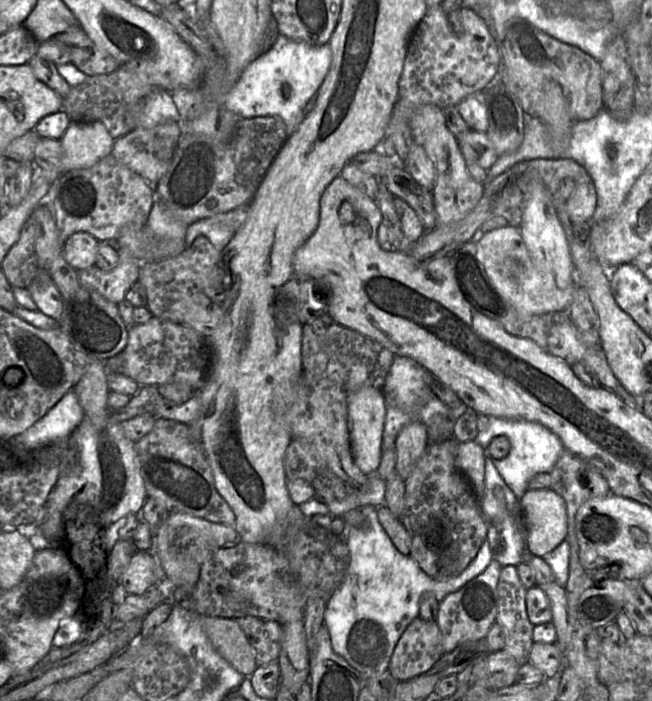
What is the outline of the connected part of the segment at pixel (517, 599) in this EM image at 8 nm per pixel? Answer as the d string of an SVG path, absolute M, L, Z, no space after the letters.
M517 566L502 567L497 592L498 610L495 622L505 633L503 649L523 665L529 661L534 643L534 625L527 614L526 589L520 581Z

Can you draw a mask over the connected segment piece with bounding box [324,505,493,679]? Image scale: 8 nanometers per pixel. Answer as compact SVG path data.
M366 505L359 508L369 522L367 529L350 526L346 542L350 552L350 563L346 576L339 588L328 598L324 614L333 650L355 668L364 679L389 669L391 656L401 635L408 625L419 617L420 598L426 592L432 593L440 602L448 594L459 590L467 582L480 575L493 560L489 541L481 545L475 558L457 576L437 580L428 576L410 555L397 550L379 522L376 507Z

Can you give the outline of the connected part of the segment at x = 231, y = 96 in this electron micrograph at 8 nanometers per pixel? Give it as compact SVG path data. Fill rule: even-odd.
M279 34L273 47L261 54L241 74L236 84L224 96L224 106L240 118L278 116L287 126L288 137L304 118L303 109L313 92L298 94L302 84L316 84L326 77L332 61L330 43L314 46L291 40Z

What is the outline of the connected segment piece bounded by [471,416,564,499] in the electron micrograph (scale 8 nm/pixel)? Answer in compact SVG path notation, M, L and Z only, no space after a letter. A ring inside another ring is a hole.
M493 416L489 417L488 428L484 432L479 432L476 438L471 441L476 442L478 445L488 444L495 437L502 435L509 439L511 449L505 458L492 461L505 483L520 499L528 490L528 482L533 476L541 472L550 473L564 451L564 447L559 437L540 423Z

